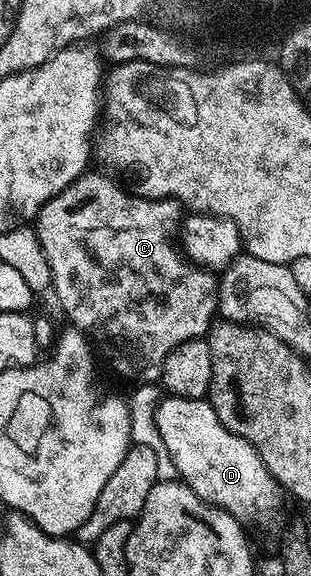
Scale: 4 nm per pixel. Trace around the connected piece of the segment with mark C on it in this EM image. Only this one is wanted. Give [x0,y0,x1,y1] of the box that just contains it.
[35,171,219,382]

